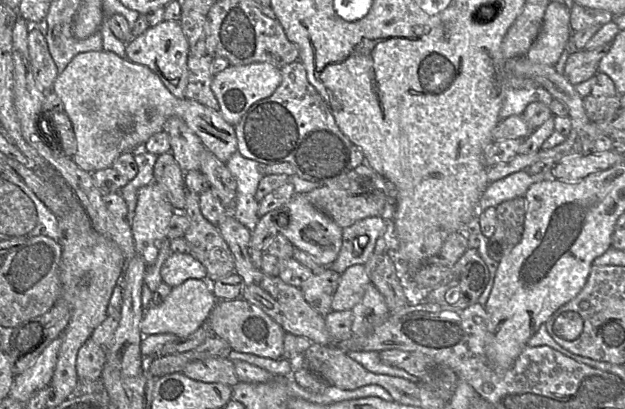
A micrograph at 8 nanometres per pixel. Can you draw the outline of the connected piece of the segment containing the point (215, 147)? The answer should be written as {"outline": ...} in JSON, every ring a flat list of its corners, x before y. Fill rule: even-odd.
{"outline":[[111,51,79,53,57,76,51,91,61,99,72,122,77,142,72,158,90,173,111,167,119,155,145,144,151,136,163,131,170,117,181,118,223,163,238,151,235,126,227,123,218,110,193,99,175,97,150,68]]}

